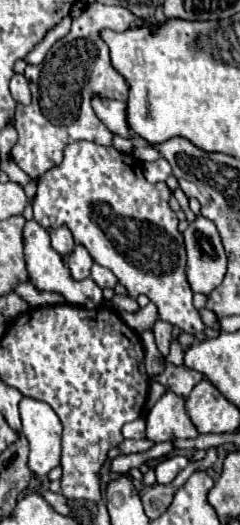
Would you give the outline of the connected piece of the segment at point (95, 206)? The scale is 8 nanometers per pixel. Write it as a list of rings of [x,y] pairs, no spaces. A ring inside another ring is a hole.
[[[82,140],[82,142],[68,144],[66,150],[64,150],[64,160],[62,160],[62,164],[60,164],[58,168],[50,168],[50,172],[46,172],[46,174],[40,178],[38,194],[34,196],[34,204],[32,204],[32,206],[34,206],[34,220],[36,220],[40,226],[44,226],[46,230],[48,230],[48,228],[62,228],[62,226],[66,226],[66,228],[72,232],[74,242],[76,242],[76,244],[82,244],[82,246],[90,252],[90,256],[94,258],[94,262],[98,262],[100,266],[104,266],[104,268],[108,268],[108,270],[114,272],[114,276],[120,280],[120,284],[126,286],[130,298],[136,300],[140,294],[148,296],[150,302],[154,302],[154,304],[158,306],[158,316],[160,316],[160,320],[166,320],[166,322],[170,322],[172,326],[178,326],[180,330],[194,334],[198,340],[204,340],[204,328],[206,328],[206,326],[202,324],[200,314],[198,314],[198,310],[196,310],[194,304],[192,304],[192,290],[190,290],[190,284],[188,284],[188,280],[186,280],[186,248],[184,248],[182,234],[178,232],[178,218],[176,218],[176,212],[174,212],[174,210],[170,208],[170,204],[168,204],[170,196],[172,196],[172,192],[170,192],[170,188],[166,186],[166,182],[150,184],[150,182],[144,178],[142,162],[138,164],[136,160],[126,158],[126,154],[120,154],[114,146],[100,146],[100,144]]]

